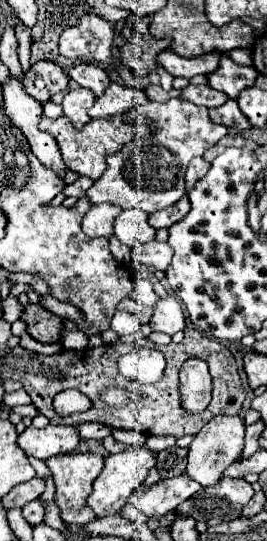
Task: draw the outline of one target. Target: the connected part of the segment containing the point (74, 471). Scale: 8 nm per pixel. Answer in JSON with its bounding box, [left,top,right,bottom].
[46,453,104,525]

